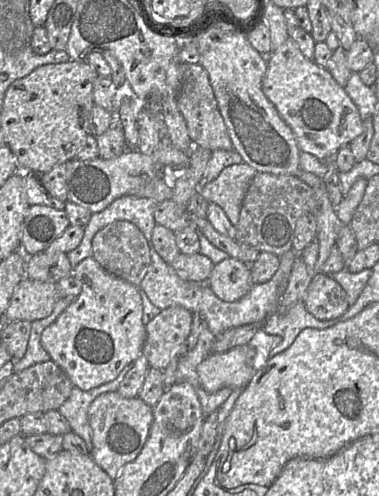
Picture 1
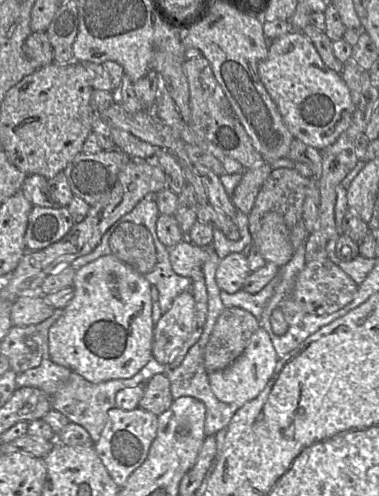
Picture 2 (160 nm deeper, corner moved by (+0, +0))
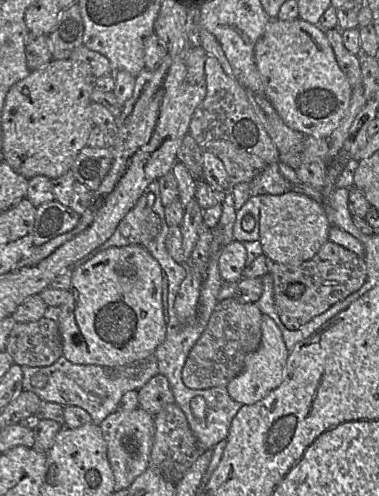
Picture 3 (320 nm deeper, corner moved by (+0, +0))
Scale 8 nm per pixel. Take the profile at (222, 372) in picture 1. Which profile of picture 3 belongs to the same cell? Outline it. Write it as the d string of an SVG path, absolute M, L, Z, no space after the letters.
M262 314L262 338L260 346L247 357L241 372L226 386L229 396L242 405L251 405L266 397L284 379L284 368L289 350L286 348L282 333L275 321Z

